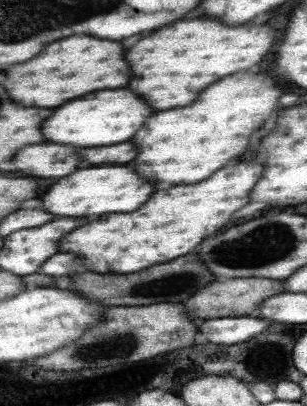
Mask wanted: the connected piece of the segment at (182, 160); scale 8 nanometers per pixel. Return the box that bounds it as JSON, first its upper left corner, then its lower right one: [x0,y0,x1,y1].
[133,72,283,184]

